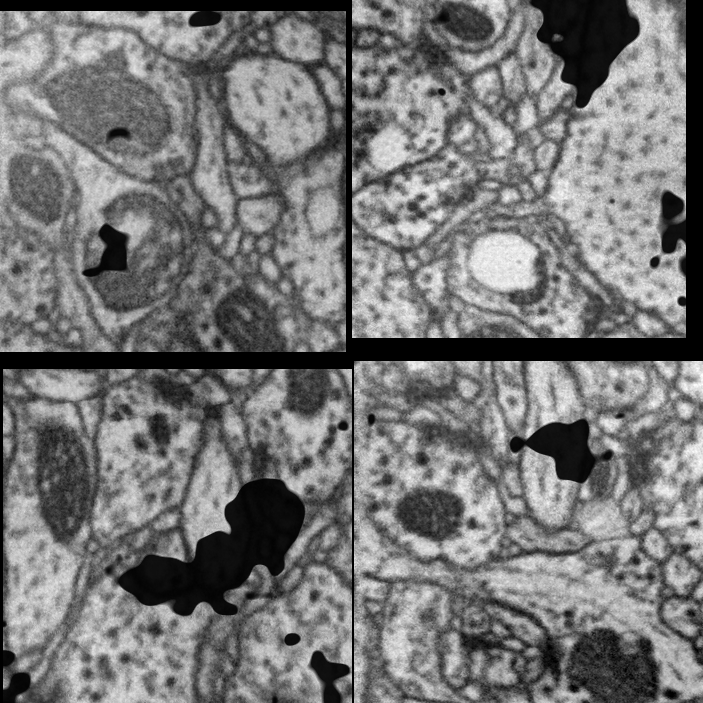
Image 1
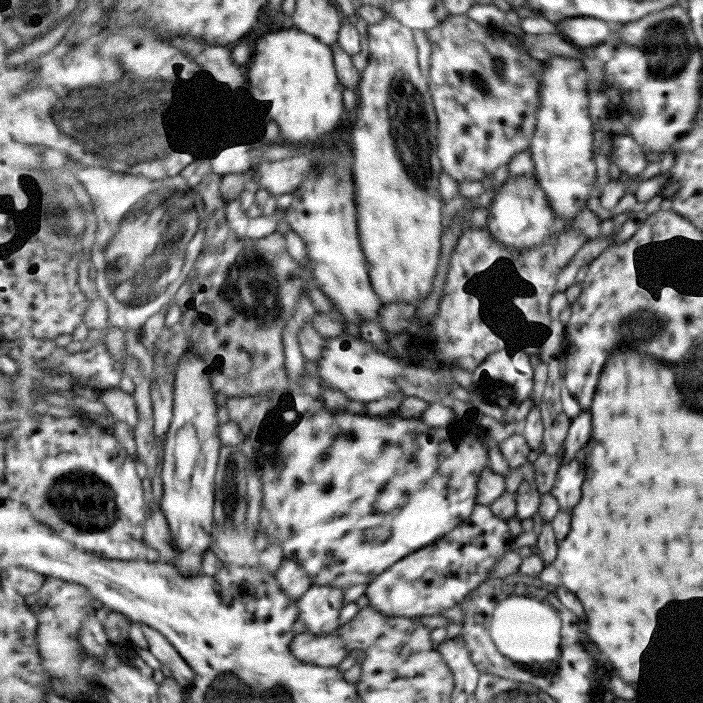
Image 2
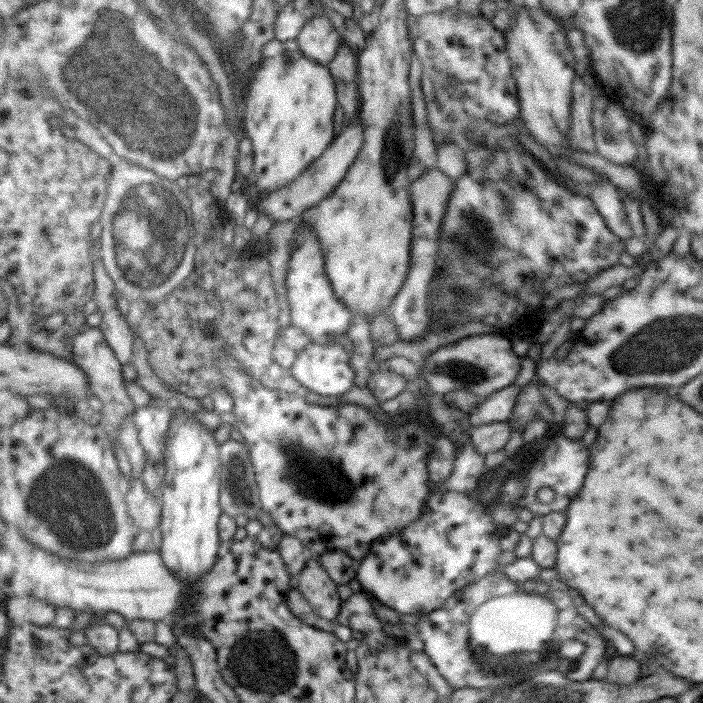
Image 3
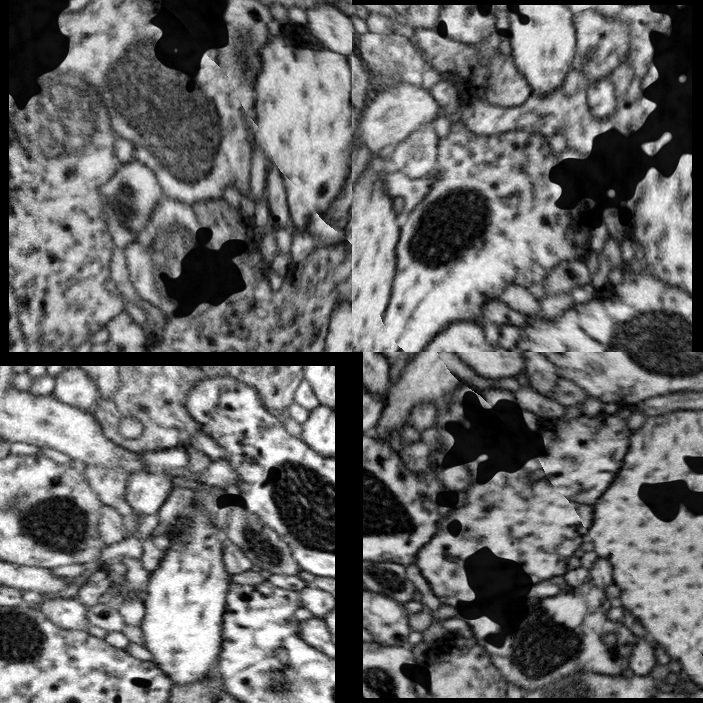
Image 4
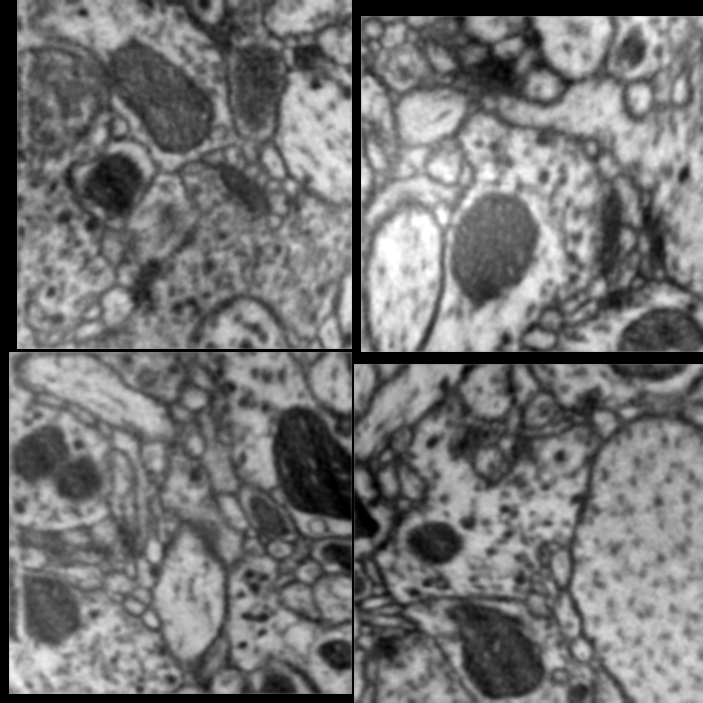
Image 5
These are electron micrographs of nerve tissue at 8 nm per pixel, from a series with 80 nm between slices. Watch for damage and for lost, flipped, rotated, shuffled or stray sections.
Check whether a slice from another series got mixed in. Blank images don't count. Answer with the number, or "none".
none

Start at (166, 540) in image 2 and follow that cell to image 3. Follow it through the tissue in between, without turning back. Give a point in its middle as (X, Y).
(145, 511)

